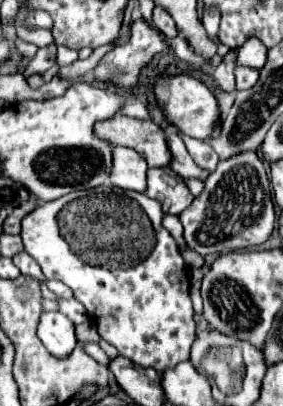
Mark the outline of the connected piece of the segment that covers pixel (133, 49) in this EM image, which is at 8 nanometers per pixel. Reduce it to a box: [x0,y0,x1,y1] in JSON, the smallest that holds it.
[94,19,168,89]

